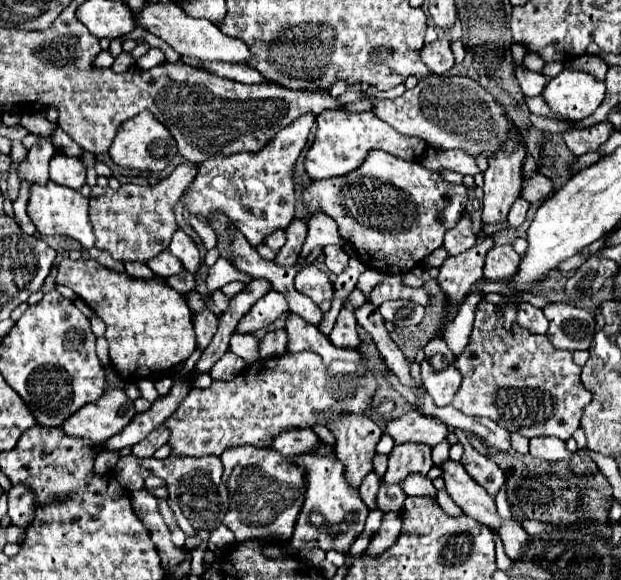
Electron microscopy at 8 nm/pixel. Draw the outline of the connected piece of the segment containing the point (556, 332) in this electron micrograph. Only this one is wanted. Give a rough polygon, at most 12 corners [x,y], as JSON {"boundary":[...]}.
{"boundary":[[573,304],[543,308],[549,340],[561,350],[589,350],[595,316]]}

